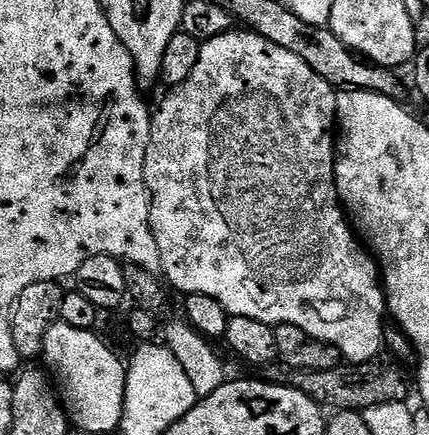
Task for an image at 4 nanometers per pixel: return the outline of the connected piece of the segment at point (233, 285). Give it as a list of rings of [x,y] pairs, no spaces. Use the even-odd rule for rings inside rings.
[[[232,30],[212,40],[202,41],[199,46],[199,53],[197,54],[197,67],[193,70],[193,74],[189,74],[189,78],[185,78],[183,84],[177,85],[176,88],[172,88],[166,93],[168,96],[160,102],[159,112],[157,108],[157,111],[151,117],[151,137],[145,150],[145,174],[143,175],[143,181],[147,184],[147,194],[151,198],[151,229],[153,230],[153,238],[157,238],[157,250],[161,250],[162,275],[172,289],[175,287],[177,291],[183,292],[182,294],[209,294],[209,298],[217,298],[217,302],[221,302],[221,306],[225,306],[228,317],[244,316],[245,318],[257,318],[257,322],[265,322],[272,326],[277,324],[292,324],[301,330],[305,330],[305,334],[309,334],[313,338],[317,338],[321,342],[325,342],[329,346],[336,348],[344,361],[353,364],[369,362],[370,360],[376,359],[385,348],[383,343],[383,329],[385,327],[385,321],[389,316],[387,311],[387,294],[383,291],[381,269],[374,255],[366,247],[361,246],[360,237],[357,235],[355,229],[351,227],[351,221],[348,220],[347,213],[343,211],[343,205],[340,204],[339,195],[337,194],[337,182],[335,181],[337,136],[333,131],[337,124],[337,117],[335,115],[336,89],[332,88],[329,82],[325,82],[325,78],[318,76],[309,66],[305,66],[305,62],[301,62],[301,58],[297,58],[297,54],[289,54],[289,50],[281,50],[281,46],[269,42],[264,36],[257,35],[256,32],[250,30],[242,31]]]

